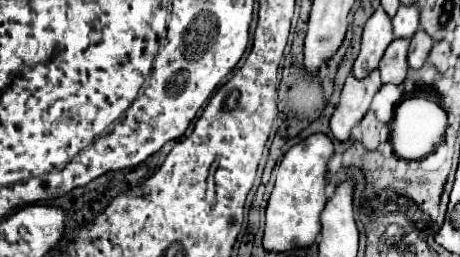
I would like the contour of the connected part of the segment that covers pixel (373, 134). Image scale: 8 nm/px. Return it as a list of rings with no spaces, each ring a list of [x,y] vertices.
[[[369,113],[369,115],[361,121],[361,127],[363,127],[363,139],[361,139],[361,143],[363,143],[367,149],[377,149],[381,125],[375,121],[375,115]]]

